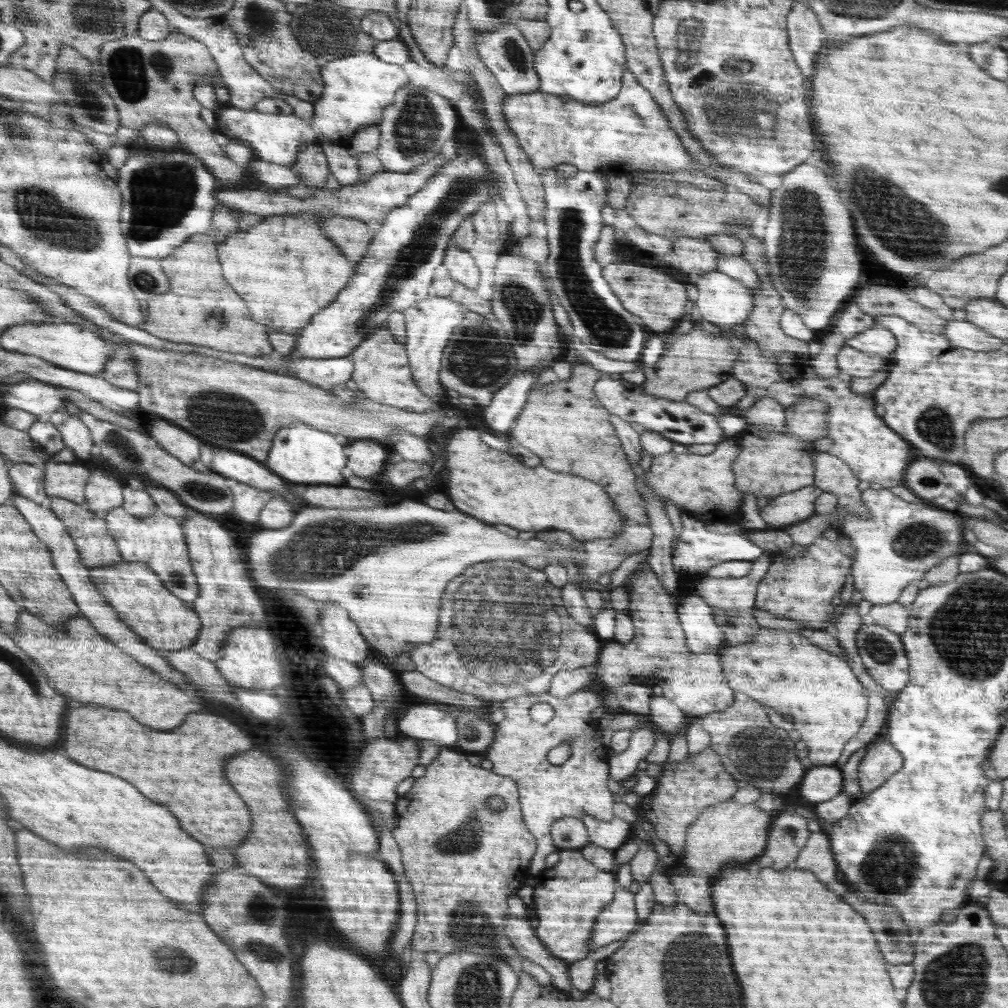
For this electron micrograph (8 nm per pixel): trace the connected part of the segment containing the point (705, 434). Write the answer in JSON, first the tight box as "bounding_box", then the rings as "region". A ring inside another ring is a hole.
{"bounding_box":[595,376,726,444],"region":[[[604,376],[595,384],[595,396],[602,402],[602,406],[612,416],[618,416],[625,423],[638,422],[648,431],[660,434],[672,443],[678,444],[715,444],[726,439],[718,424],[718,416],[702,412],[689,404],[686,400],[682,402],[670,402],[664,398],[650,396],[647,392],[632,382],[611,380]]]}

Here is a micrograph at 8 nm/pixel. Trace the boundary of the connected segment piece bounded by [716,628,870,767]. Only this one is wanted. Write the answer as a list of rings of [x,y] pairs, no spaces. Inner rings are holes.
[[[760,628],[752,642],[726,643],[716,653],[721,657],[724,676],[733,689],[759,701],[764,707],[792,716],[793,728],[800,732],[800,740],[807,746],[808,760],[814,767],[835,765],[846,742],[858,734],[867,718],[870,708],[870,698],[866,698],[867,687],[855,675],[851,665],[844,658],[812,644],[800,632]]]

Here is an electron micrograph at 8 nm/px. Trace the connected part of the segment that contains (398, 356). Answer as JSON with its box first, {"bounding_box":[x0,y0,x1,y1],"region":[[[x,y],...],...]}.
{"bounding_box":[348,324,422,408],"region":[[[384,324],[348,356],[353,363],[351,379],[369,400],[388,407],[402,408],[402,394],[422,394],[422,391],[413,379],[406,344],[396,343],[394,335],[387,328],[387,324]]]}

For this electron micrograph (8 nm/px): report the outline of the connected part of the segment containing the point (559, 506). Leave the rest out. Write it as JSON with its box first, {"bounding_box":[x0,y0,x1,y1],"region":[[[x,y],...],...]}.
{"bounding_box":[445,427,630,542],"region":[[[472,427],[456,429],[447,435],[446,454],[448,460],[448,483],[445,492],[459,511],[468,513],[489,525],[506,524],[516,528],[522,535],[550,528],[569,532],[575,540],[586,542],[592,539],[611,539],[619,535],[625,524],[630,522],[627,516],[619,512],[613,501],[605,494],[602,486],[570,473],[553,472],[546,466],[528,468],[516,460],[510,453],[492,449],[480,439],[480,431]]]}

